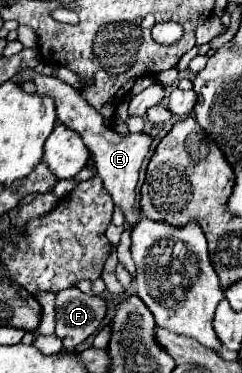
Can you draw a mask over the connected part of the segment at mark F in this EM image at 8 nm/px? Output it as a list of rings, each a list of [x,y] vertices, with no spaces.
[[[76,287],[60,291],[56,305],[56,335],[68,351],[74,351],[92,333],[96,333],[106,317],[106,301],[84,295]]]

